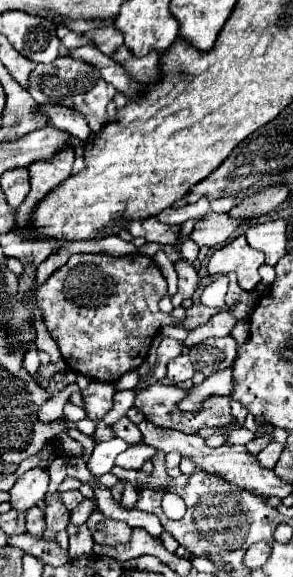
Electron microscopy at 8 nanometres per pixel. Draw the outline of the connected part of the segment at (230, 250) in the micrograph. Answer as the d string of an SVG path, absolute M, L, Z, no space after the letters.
M239 235L225 247L213 249L207 271L209 271L209 275L233 271L233 273L237 273L239 287L249 291L261 281L257 269L259 269L259 265L263 265L263 261L265 261L263 253L251 249L245 235Z

